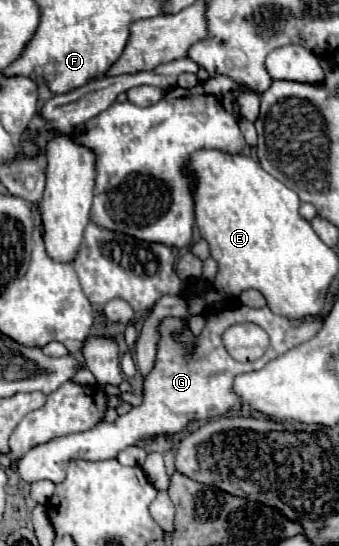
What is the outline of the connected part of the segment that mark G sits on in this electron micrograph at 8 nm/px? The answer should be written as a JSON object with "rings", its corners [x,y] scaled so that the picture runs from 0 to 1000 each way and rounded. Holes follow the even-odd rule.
{"rings":[[[726,559],[661,562],[649,570],[625,566],[619,573],[608,570],[602,584],[608,584],[608,599],[578,617],[578,628],[531,628],[531,625],[519,625],[513,614],[555,606],[555,584],[484,581],[466,599],[472,625],[466,625],[460,661],[454,661],[454,672],[442,676],[442,683],[425,690],[419,738],[407,745],[389,745],[372,760],[354,760],[336,775],[295,771],[295,778],[283,778],[283,786],[260,786],[248,793],[212,793],[212,797],[189,797],[189,800],[159,800],[142,811],[106,815],[47,848],[59,874],[77,885],[100,885],[118,877],[147,877],[159,885],[183,885],[195,874],[195,852],[212,841],[248,841],[248,844],[336,841],[360,822],[395,815],[407,804],[460,800],[478,793],[525,793],[560,771],[608,771],[619,764],[673,756],[678,749],[708,742],[708,731],[684,716],[684,698],[696,687],[773,676],[808,654],[920,621],[950,599],[950,592],[926,588],[926,584],[855,595],[855,588],[844,581],[802,573],[791,562],[743,566]],[[726,588],[767,595],[796,617],[791,643],[743,665],[708,665],[708,661],[684,658],[655,632],[655,610],[678,595],[726,592]]]}

